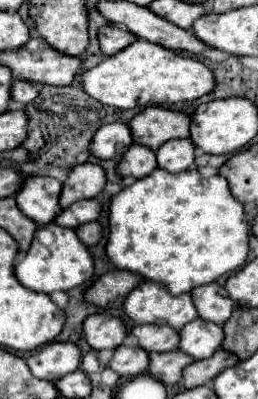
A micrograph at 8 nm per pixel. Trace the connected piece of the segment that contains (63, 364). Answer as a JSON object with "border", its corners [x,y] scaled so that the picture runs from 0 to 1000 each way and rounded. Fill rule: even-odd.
{"border":[[[198,857],[105,902],[128,937],[167,952],[221,957],[236,942],[283,932],[314,912],[314,877],[283,857]]]}

